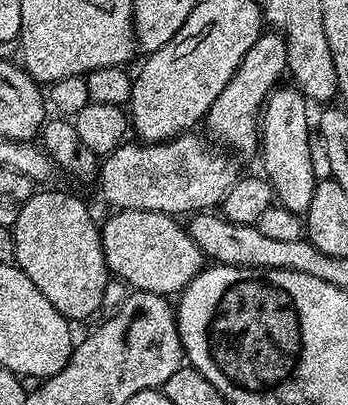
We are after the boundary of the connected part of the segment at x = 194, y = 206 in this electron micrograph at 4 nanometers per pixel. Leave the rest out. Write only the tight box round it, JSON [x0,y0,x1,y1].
[96,131,240,215]

